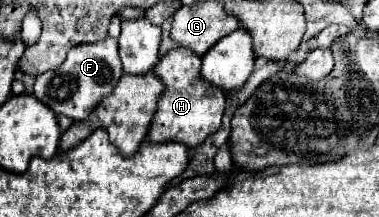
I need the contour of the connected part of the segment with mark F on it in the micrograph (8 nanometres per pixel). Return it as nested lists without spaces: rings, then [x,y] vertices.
[[[114,38],[98,40],[90,44],[78,44],[72,48],[58,70],[40,74],[34,82],[34,96],[46,104],[54,114],[64,114],[72,120],[86,120],[94,106],[108,96],[122,76],[122,64],[118,56],[118,42]]]

